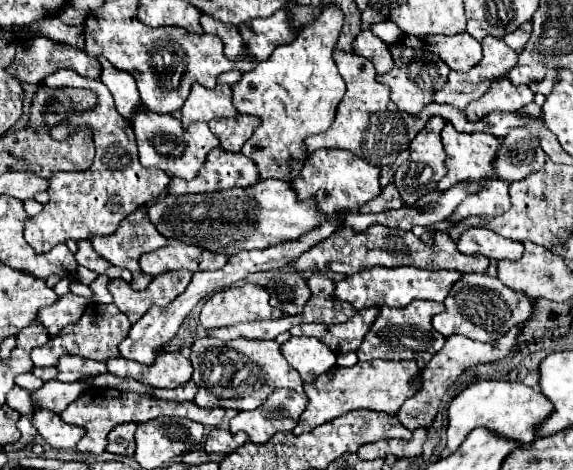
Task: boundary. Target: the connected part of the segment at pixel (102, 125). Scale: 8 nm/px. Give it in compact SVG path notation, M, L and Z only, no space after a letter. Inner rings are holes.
M56 70L44 80L44 84L50 88L92 88L98 94L98 106L94 110L70 116L68 122L62 122L50 130L52 138L61 142L76 131L78 124L88 124L94 132L96 158L84 172L60 172L50 178L50 202L42 208L40 214L24 222L24 238L36 254L46 254L56 244L66 242L68 238L88 240L92 236L114 234L118 224L128 214L160 196L170 182L170 176L166 172L142 168L132 126L116 112L112 94L100 80L82 78L72 70Z

